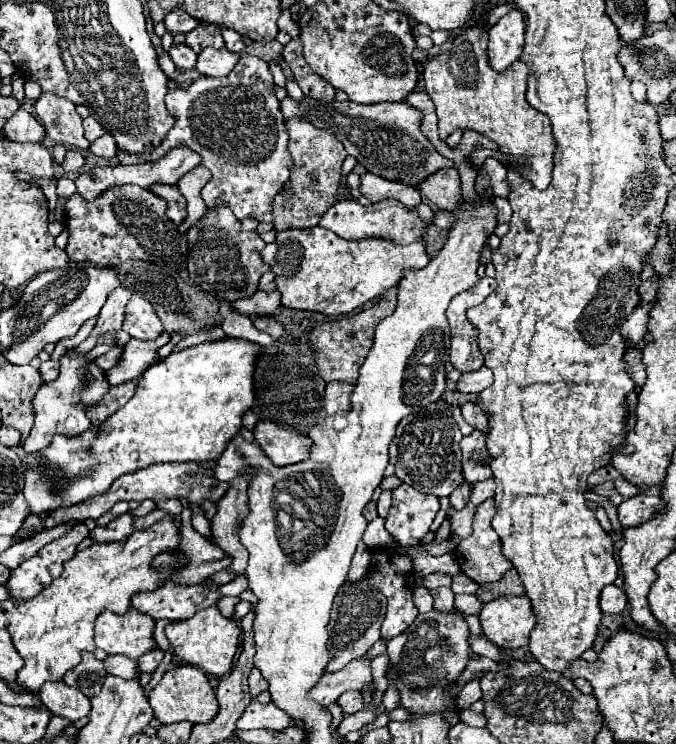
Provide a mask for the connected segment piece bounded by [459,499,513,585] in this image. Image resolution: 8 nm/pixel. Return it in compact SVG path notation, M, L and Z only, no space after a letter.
M487 499L477 507L473 517L473 535L461 541L461 571L483 585L501 579L513 565L501 551L501 541L491 527L491 517L495 515L495 501Z

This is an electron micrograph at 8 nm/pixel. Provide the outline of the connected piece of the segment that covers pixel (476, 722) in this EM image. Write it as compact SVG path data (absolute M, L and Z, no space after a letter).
M469 709L459 712L460 720L472 727L485 727L486 718L483 713L476 713Z

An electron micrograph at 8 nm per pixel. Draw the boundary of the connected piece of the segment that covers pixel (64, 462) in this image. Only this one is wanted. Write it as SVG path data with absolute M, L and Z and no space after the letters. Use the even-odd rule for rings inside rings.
M221 339L215 343L203 343L195 347L187 347L181 351L173 351L169 357L151 365L145 375L137 383L137 391L133 399L113 413L105 423L101 433L89 429L79 437L53 437L53 443L43 449L39 455L45 457L49 471L27 469L25 475L25 499L33 513L45 513L47 509L55 509L61 505L73 505L81 501L81 497L93 497L93 493L105 493L109 485L129 473L131 469L143 469L143 465L151 463L167 463L167 461L209 461L219 459L225 451L225 445L233 441L241 433L241 417L253 407L255 399L255 381L253 373L257 361L263 357L263 349L257 343L245 339ZM53 477L65 477L63 489L53 493L55 483Z

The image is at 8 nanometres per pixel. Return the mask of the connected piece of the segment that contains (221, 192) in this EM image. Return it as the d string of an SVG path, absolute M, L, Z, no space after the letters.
M243 53L239 65L225 79L207 77L193 81L187 89L169 89L165 105L175 119L175 125L165 135L165 141L161 141L153 153L129 155L117 149L119 163L155 163L175 147L189 147L201 155L201 165L211 171L211 181L201 191L201 197L209 209L223 203L239 221L255 217L259 223L271 223L273 197L289 181L293 159L289 157L289 135L275 97L269 65L259 57Z

